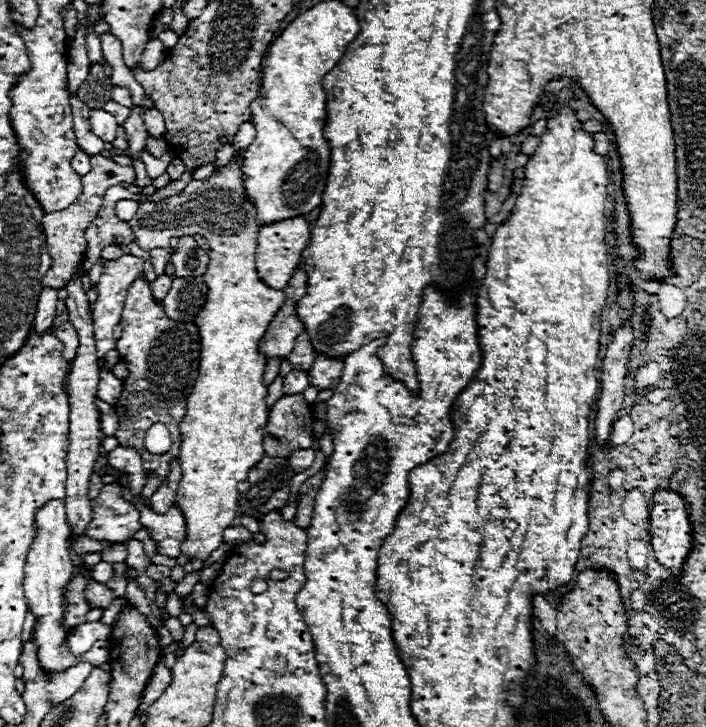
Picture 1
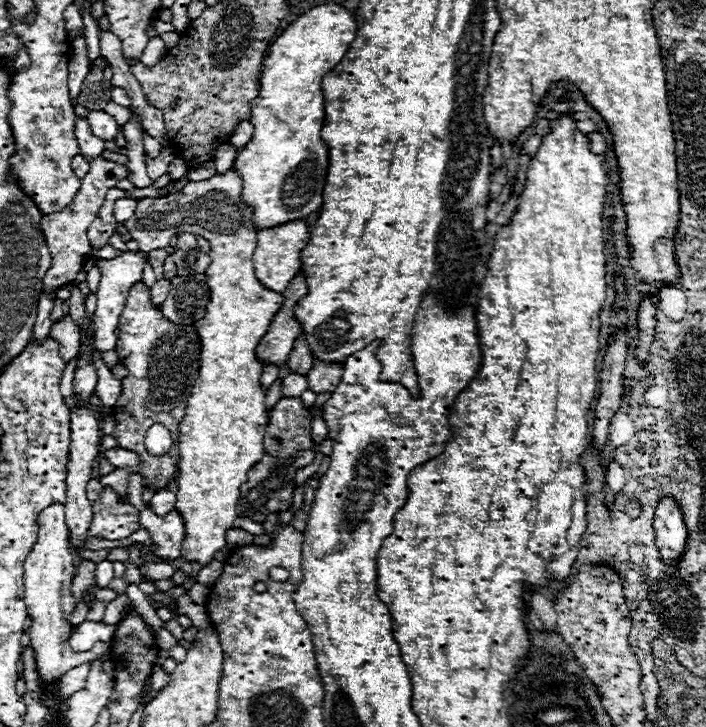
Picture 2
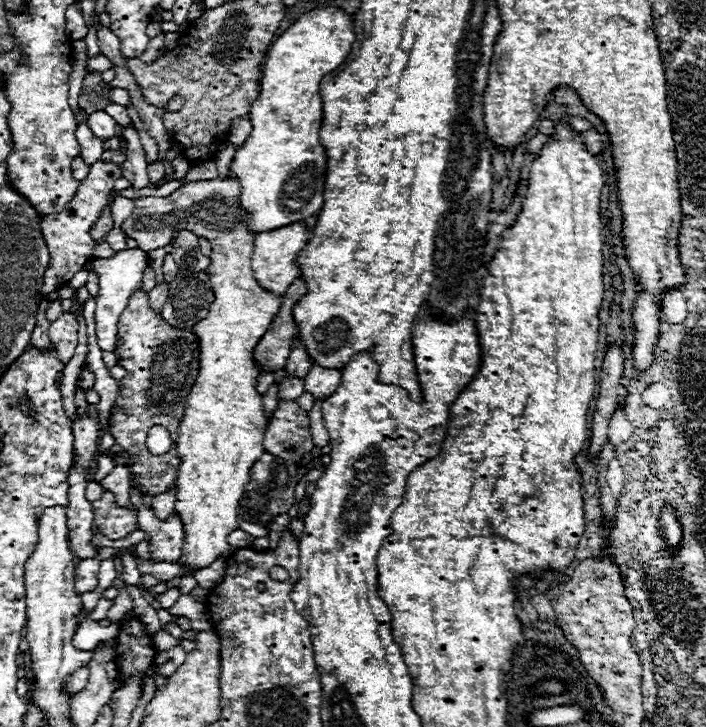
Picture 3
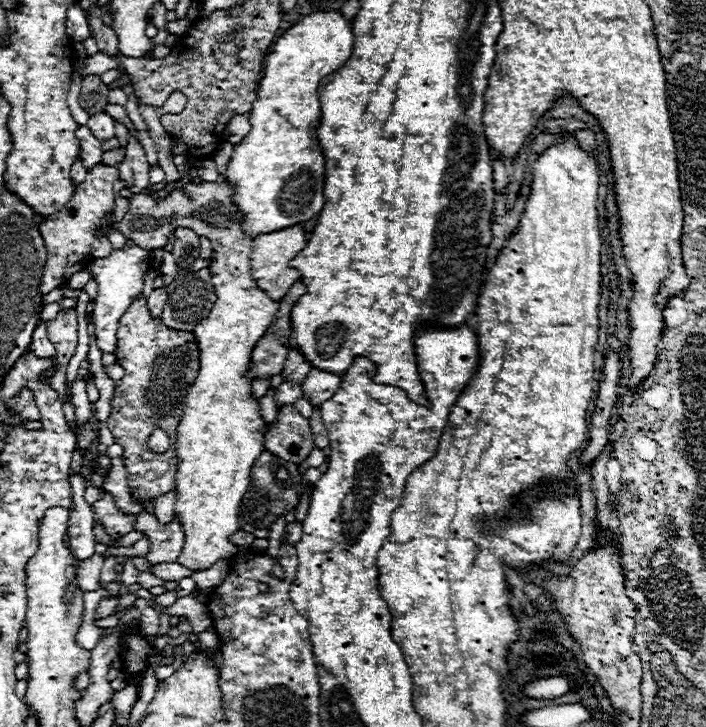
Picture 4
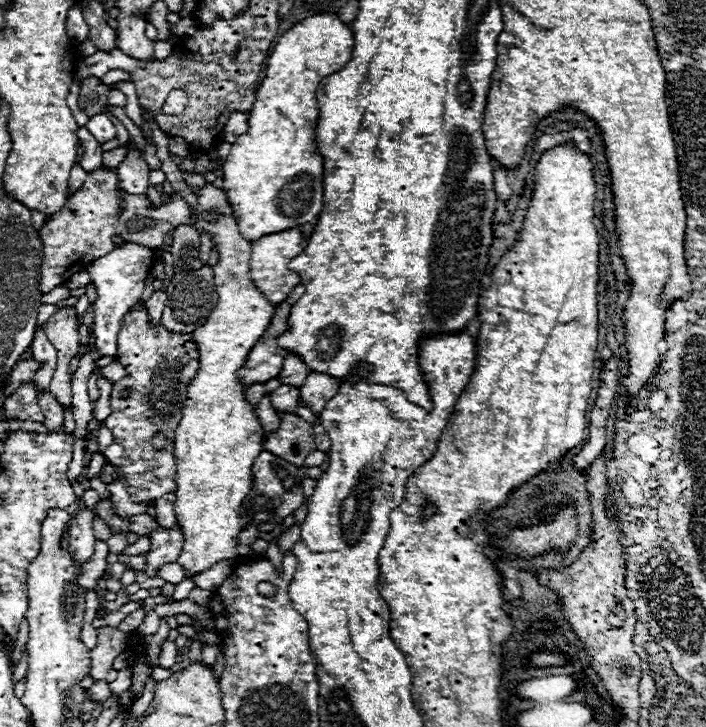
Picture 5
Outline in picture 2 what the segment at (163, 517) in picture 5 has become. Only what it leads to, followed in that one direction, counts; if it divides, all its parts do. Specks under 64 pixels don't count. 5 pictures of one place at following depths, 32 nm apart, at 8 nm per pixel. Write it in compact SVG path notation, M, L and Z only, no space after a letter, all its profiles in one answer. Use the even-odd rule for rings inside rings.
M178 470L174 472L174 478L172 478L172 484L168 484L168 488L162 488L160 492L156 492L150 500L150 508L158 514L158 516L164 516L168 510L174 508L174 502L176 502L176 480L178 480Z

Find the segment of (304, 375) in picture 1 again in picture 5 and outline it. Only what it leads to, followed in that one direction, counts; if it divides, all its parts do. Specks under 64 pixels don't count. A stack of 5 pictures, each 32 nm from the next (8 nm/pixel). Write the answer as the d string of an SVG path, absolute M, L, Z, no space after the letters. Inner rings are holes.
M286 384L272 392L272 404L278 412L284 412L284 410L294 412L298 398L300 398L300 388L292 388L292 386L286 386Z

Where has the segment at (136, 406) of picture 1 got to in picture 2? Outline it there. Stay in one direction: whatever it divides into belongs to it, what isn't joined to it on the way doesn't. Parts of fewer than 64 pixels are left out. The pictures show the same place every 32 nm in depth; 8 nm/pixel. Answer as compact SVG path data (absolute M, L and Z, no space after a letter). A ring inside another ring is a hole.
M138 282L128 294L128 304L124 306L118 326L120 336L116 352L120 362L128 368L128 376L122 378L122 392L116 400L116 430L112 436L118 440L118 446L134 450L140 456L144 482L154 484L154 490L160 490L170 482L178 464L178 424L184 418L186 398L198 378L200 338L194 326L180 326L164 320L162 310L152 304L150 288L144 282ZM152 424L164 424L174 440L172 450L162 456L152 456L144 446L146 430Z

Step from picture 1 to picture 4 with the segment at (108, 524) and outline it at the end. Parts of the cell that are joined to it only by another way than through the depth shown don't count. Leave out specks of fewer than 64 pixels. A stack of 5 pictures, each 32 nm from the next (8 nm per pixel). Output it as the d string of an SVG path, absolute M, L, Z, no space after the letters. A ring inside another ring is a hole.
M104 492L98 502L92 504L94 522L102 524L110 538L122 538L124 534L134 530L134 514L124 514L116 508L110 492Z

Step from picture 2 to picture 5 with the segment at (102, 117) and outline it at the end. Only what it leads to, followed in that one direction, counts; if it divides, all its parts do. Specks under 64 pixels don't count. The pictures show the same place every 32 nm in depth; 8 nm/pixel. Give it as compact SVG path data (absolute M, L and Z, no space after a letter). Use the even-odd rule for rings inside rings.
M96 114L96 116L92 116L92 118L88 120L86 128L92 132L92 136L94 136L100 144L116 138L116 128L114 128L114 124L110 122L110 118L108 118L106 114Z

